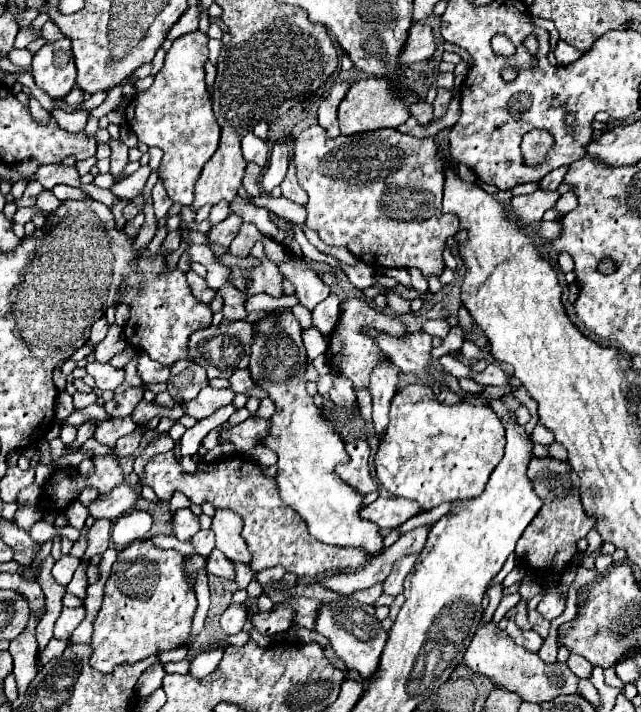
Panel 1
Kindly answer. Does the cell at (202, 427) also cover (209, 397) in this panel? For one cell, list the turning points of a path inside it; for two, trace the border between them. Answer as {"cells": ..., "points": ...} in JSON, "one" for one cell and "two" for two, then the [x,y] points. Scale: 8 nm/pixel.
{"cells":"two","points":[[199,421],[205,418],[209,418],[213,413],[215,413],[217,409],[220,409],[222,406],[227,406],[228,404],[232,403]]}

